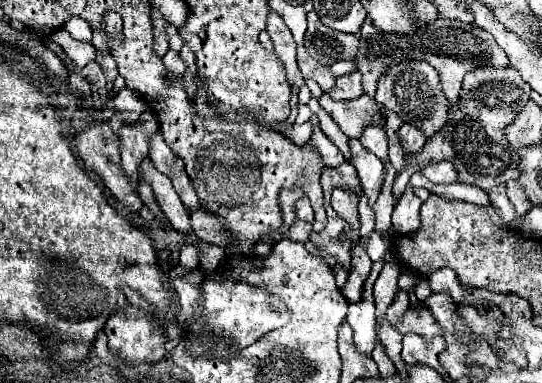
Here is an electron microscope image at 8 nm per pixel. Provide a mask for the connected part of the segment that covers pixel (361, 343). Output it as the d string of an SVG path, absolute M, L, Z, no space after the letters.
M387 252L383 262L373 264L373 270L365 282L365 292L363 292L363 300L359 304L351 304L349 306L349 314L347 314L347 322L353 328L353 340L355 340L355 348L363 354L371 354L377 342L377 334L375 334L375 324L377 324L377 316L375 316L375 300L373 300L373 284L383 268L383 264L387 260L395 260L395 254Z

